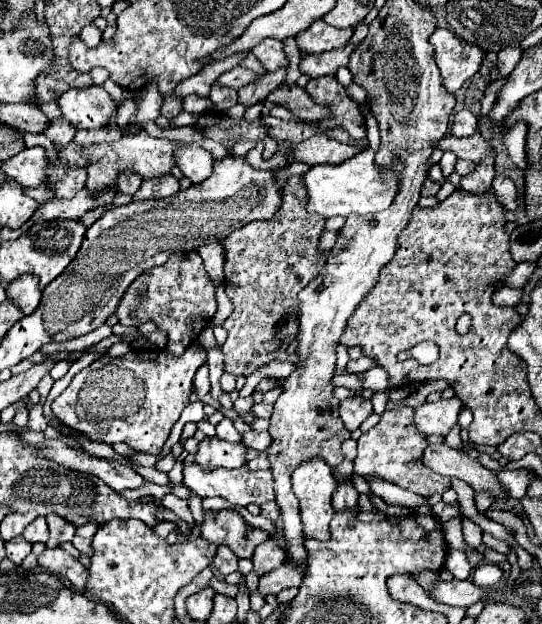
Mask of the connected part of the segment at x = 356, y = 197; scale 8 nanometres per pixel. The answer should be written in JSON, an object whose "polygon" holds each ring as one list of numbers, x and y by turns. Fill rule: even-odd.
{"polygon":[[368,109,366,110,365,120,367,126,368,149,360,151,358,155,338,163,338,165,314,165,310,171,304,175,304,183,308,187,308,211,318,213,322,217,334,217,342,215,348,217,350,213,358,215,370,215,382,209,388,209,394,195,400,189,400,183,396,175,386,169,378,167,375,161,375,154,380,146,380,132,376,119]]}

